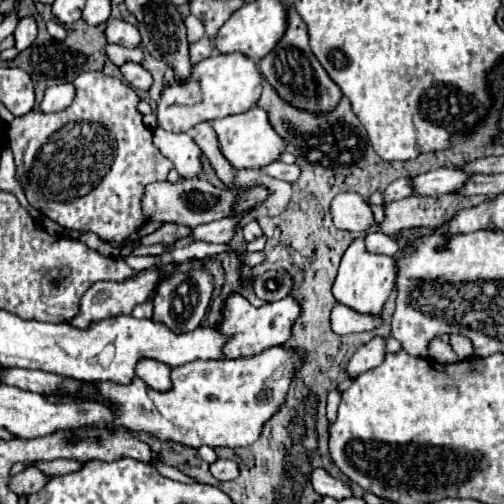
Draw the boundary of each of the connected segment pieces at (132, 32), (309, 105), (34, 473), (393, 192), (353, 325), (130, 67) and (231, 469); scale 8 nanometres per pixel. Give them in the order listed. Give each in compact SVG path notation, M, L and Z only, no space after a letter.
M108 20L108 28L106 28L106 38L110 44L120 44L126 48L138 48L142 38L136 26L124 22L124 20Z
M288 6L288 32L284 34L280 44L276 44L276 48L262 58L260 72L268 80L268 84L278 92L278 96L298 110L306 110L310 114L330 114L340 104L342 92L312 54L308 46L306 24L292 6Z
M28 466L24 472L10 476L8 480L8 488L16 494L16 496L32 496L36 492L40 492L46 484L48 476L42 474L36 466Z
M400 178L396 182L392 182L386 190L384 190L384 206L394 202L394 200L402 200L408 198L412 194L412 190L408 188L408 178Z
M336 304L332 308L332 330L336 334L350 334L350 332L366 332L374 330L382 324L382 316L360 314L344 304Z
M124 64L120 70L122 70L124 80L128 80L134 88L148 90L152 86L152 74L140 64Z
M216 460L210 466L210 472L212 472L214 478L218 478L222 482L234 480L238 476L238 468L236 468L236 464L232 464L232 460Z

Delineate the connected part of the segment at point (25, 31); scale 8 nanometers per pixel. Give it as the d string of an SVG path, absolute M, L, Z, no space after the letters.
M22 18L14 30L14 46L18 52L26 50L36 38L36 22L34 18Z

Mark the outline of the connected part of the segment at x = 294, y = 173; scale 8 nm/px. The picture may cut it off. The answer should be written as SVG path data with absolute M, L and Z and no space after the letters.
M276 160L276 162L272 162L272 164L268 164L268 166L264 166L262 168L268 176L272 176L272 178L278 178L278 180L284 180L284 182L296 182L298 180L298 176L300 176L300 168L298 168L298 164L284 164L284 162L280 162L280 160Z

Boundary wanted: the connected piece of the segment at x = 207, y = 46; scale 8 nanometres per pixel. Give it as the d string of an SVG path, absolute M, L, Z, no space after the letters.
M208 36L198 40L196 44L190 44L190 60L192 60L192 64L198 64L200 60L208 58L212 54L212 50L214 50L214 44L212 44L212 40Z

